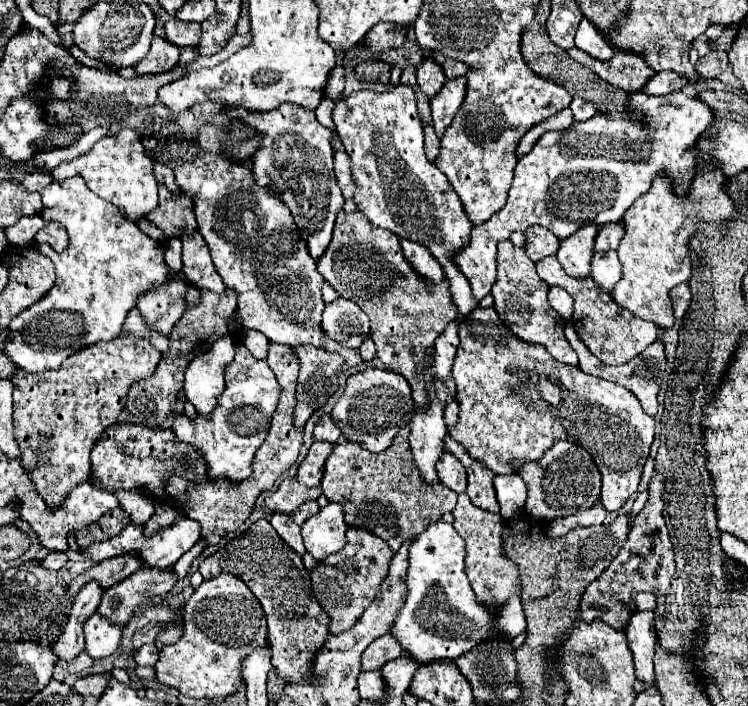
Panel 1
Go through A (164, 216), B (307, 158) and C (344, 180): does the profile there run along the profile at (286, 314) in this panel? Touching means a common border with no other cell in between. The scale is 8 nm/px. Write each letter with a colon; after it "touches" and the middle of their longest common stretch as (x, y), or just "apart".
A: touches (193, 207)
B: touches (288, 210)
C: apart

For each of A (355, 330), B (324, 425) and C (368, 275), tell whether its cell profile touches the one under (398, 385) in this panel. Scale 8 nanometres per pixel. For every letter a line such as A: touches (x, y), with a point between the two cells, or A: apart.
A: apart
B: touches (336, 425)
C: touches (406, 382)

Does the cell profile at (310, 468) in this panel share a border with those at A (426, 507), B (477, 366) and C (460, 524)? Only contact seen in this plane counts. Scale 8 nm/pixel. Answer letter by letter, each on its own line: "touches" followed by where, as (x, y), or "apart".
A: touches (324, 466)
B: apart
C: apart

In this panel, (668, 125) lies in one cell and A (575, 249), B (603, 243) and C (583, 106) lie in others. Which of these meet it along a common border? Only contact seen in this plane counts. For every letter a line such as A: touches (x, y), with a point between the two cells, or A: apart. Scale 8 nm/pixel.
A: touches (579, 228)
B: touches (611, 222)
C: touches (588, 119)

